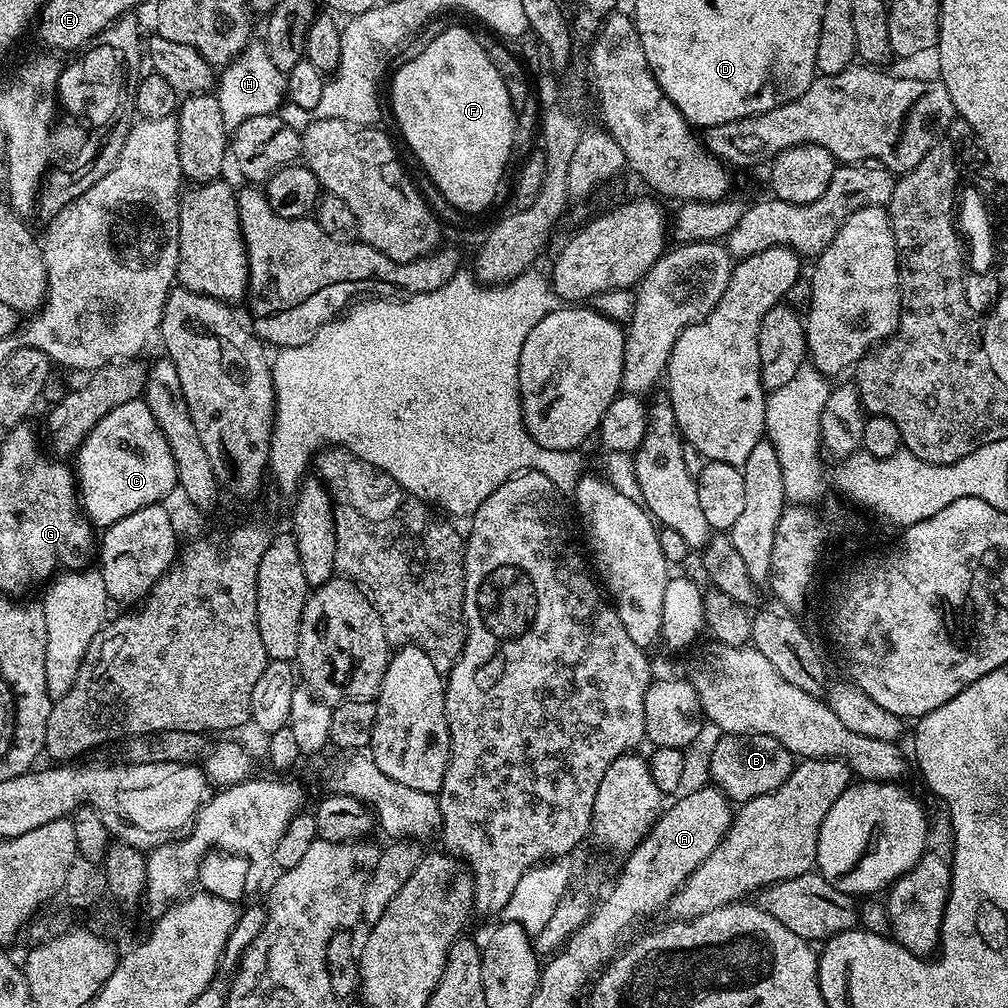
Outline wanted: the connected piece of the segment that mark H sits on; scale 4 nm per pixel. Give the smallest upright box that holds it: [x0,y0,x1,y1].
[214,42,288,130]

